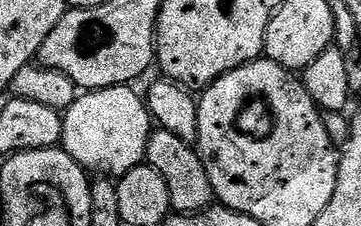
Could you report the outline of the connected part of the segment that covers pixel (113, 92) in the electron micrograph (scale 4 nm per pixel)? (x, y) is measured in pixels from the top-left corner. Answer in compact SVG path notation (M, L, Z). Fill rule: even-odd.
M132 85L112 86L78 93L75 104L63 111L60 145L86 171L120 180L131 168L146 161L149 137L155 129L149 104L133 91ZM114 174L114 175L113 175Z

